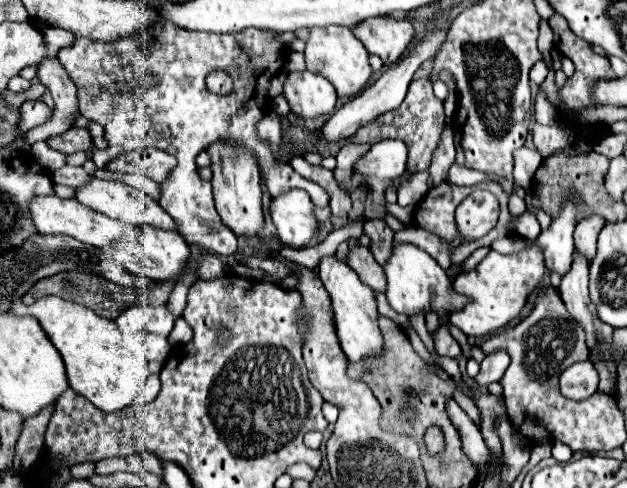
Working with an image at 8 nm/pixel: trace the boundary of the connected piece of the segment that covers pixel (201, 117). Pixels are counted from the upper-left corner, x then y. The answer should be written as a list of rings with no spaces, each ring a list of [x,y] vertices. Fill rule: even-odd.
[[[170,21],[168,25],[156,23],[150,33],[156,35],[152,55],[142,51],[140,37],[118,41],[90,41],[86,37],[76,37],[70,47],[64,47],[58,53],[60,63],[78,87],[80,113],[86,119],[100,123],[106,131],[104,137],[108,147],[96,149],[92,157],[98,169],[104,169],[110,159],[132,149],[156,147],[172,153],[178,159],[178,165],[172,171],[172,177],[162,185],[160,203],[174,219],[176,231],[188,245],[196,245],[202,251],[220,257],[230,257],[238,249],[238,239],[220,221],[220,215],[214,209],[212,183],[200,177],[196,165],[198,153],[216,141],[228,141],[234,147],[252,149],[270,195],[300,187],[308,191],[314,205],[328,205],[328,193],[320,185],[304,179],[288,163],[272,157],[264,141],[256,141],[256,117],[262,117],[270,105],[268,85],[274,73],[282,69],[286,51],[286,45],[274,41],[276,33],[246,29],[244,33],[216,35],[184,31]],[[212,69],[224,69],[232,75],[234,91],[230,97],[220,97],[206,89],[204,77]],[[146,73],[152,73],[156,83],[152,89],[142,91],[140,83]]]

